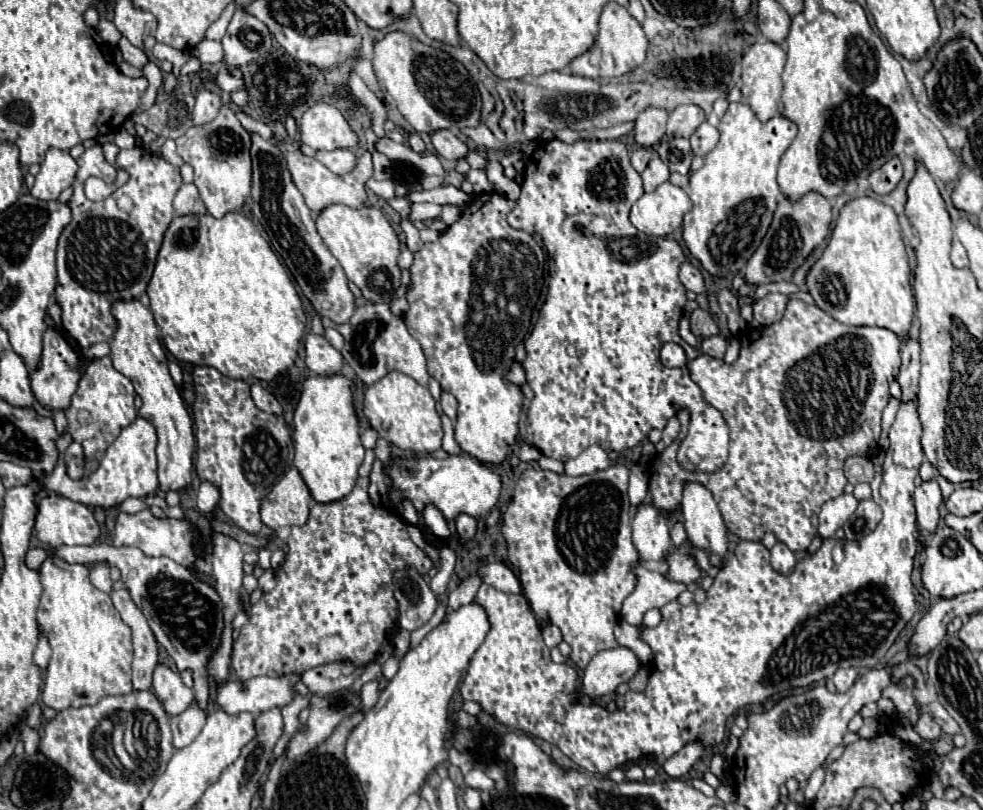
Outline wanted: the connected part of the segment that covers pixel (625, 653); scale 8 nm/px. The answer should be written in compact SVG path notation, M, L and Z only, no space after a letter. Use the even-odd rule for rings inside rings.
M613 648L603 650L591 658L583 672L583 686L581 692L587 698L605 696L609 692L615 692L619 684L629 682L637 670L641 668L639 658L629 648Z

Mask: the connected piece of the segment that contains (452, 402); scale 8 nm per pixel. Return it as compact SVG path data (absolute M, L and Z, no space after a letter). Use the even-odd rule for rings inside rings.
M443 392L439 404L441 404L443 412L445 412L451 420L455 420L455 416L457 416L457 400L455 400L455 396L449 394L449 392Z

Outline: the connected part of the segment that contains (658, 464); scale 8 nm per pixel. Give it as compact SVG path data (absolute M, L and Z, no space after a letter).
M791 300L779 322L747 330L741 336L741 352L733 364L725 364L707 354L689 360L681 346L671 342L665 344L660 350L662 364L671 368L685 366L689 370L691 380L703 390L703 394L707 394L707 402L727 420L731 448L725 466L715 474L683 470L675 456L687 434L689 412L679 412L679 436L671 446L657 454L653 462L651 474L655 474L655 478L649 478L651 506L667 514L675 512L681 504L683 486L687 482L699 482L713 494L727 530L741 540L761 540L765 532L773 532L779 542L789 546L789 550L805 552L817 534L819 508L827 500L843 494L847 484L843 474L845 460L849 456L871 458L879 450L881 414L889 400L889 384L895 380L901 366L899 346L901 340L891 330L841 324L821 308L809 306L803 300Z

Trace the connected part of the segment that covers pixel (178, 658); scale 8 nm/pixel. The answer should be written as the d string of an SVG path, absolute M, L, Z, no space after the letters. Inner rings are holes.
M95 544L95 546L61 546L57 550L41 550L31 548L27 552L27 566L33 570L41 568L41 562L57 554L65 562L77 564L93 564L93 562L107 562L109 566L117 566L121 570L121 580L131 594L135 606L145 614L157 642L167 650L169 658L175 662L177 670L191 670L193 672L193 690L195 700L205 710L209 698L209 676L207 676L207 662L211 654L219 648L221 634L225 628L223 620L223 604L215 588L201 582L195 572L187 566L181 566L165 556L145 556L137 548L115 548L109 544Z

